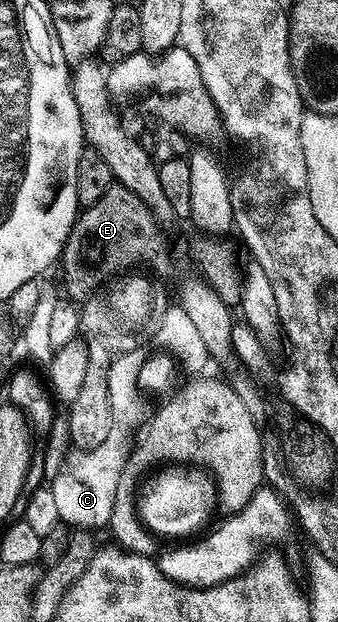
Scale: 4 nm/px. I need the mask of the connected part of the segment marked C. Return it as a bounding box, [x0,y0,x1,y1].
[49,426,129,530]

